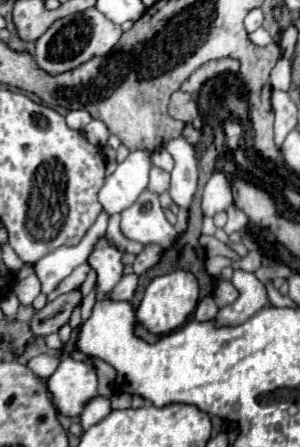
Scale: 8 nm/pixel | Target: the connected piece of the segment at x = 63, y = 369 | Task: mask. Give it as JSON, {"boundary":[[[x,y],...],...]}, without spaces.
{"boundary":[[[67,357],[49,377],[49,391],[63,415],[81,415],[85,403],[97,395],[97,371],[89,363]]]}

